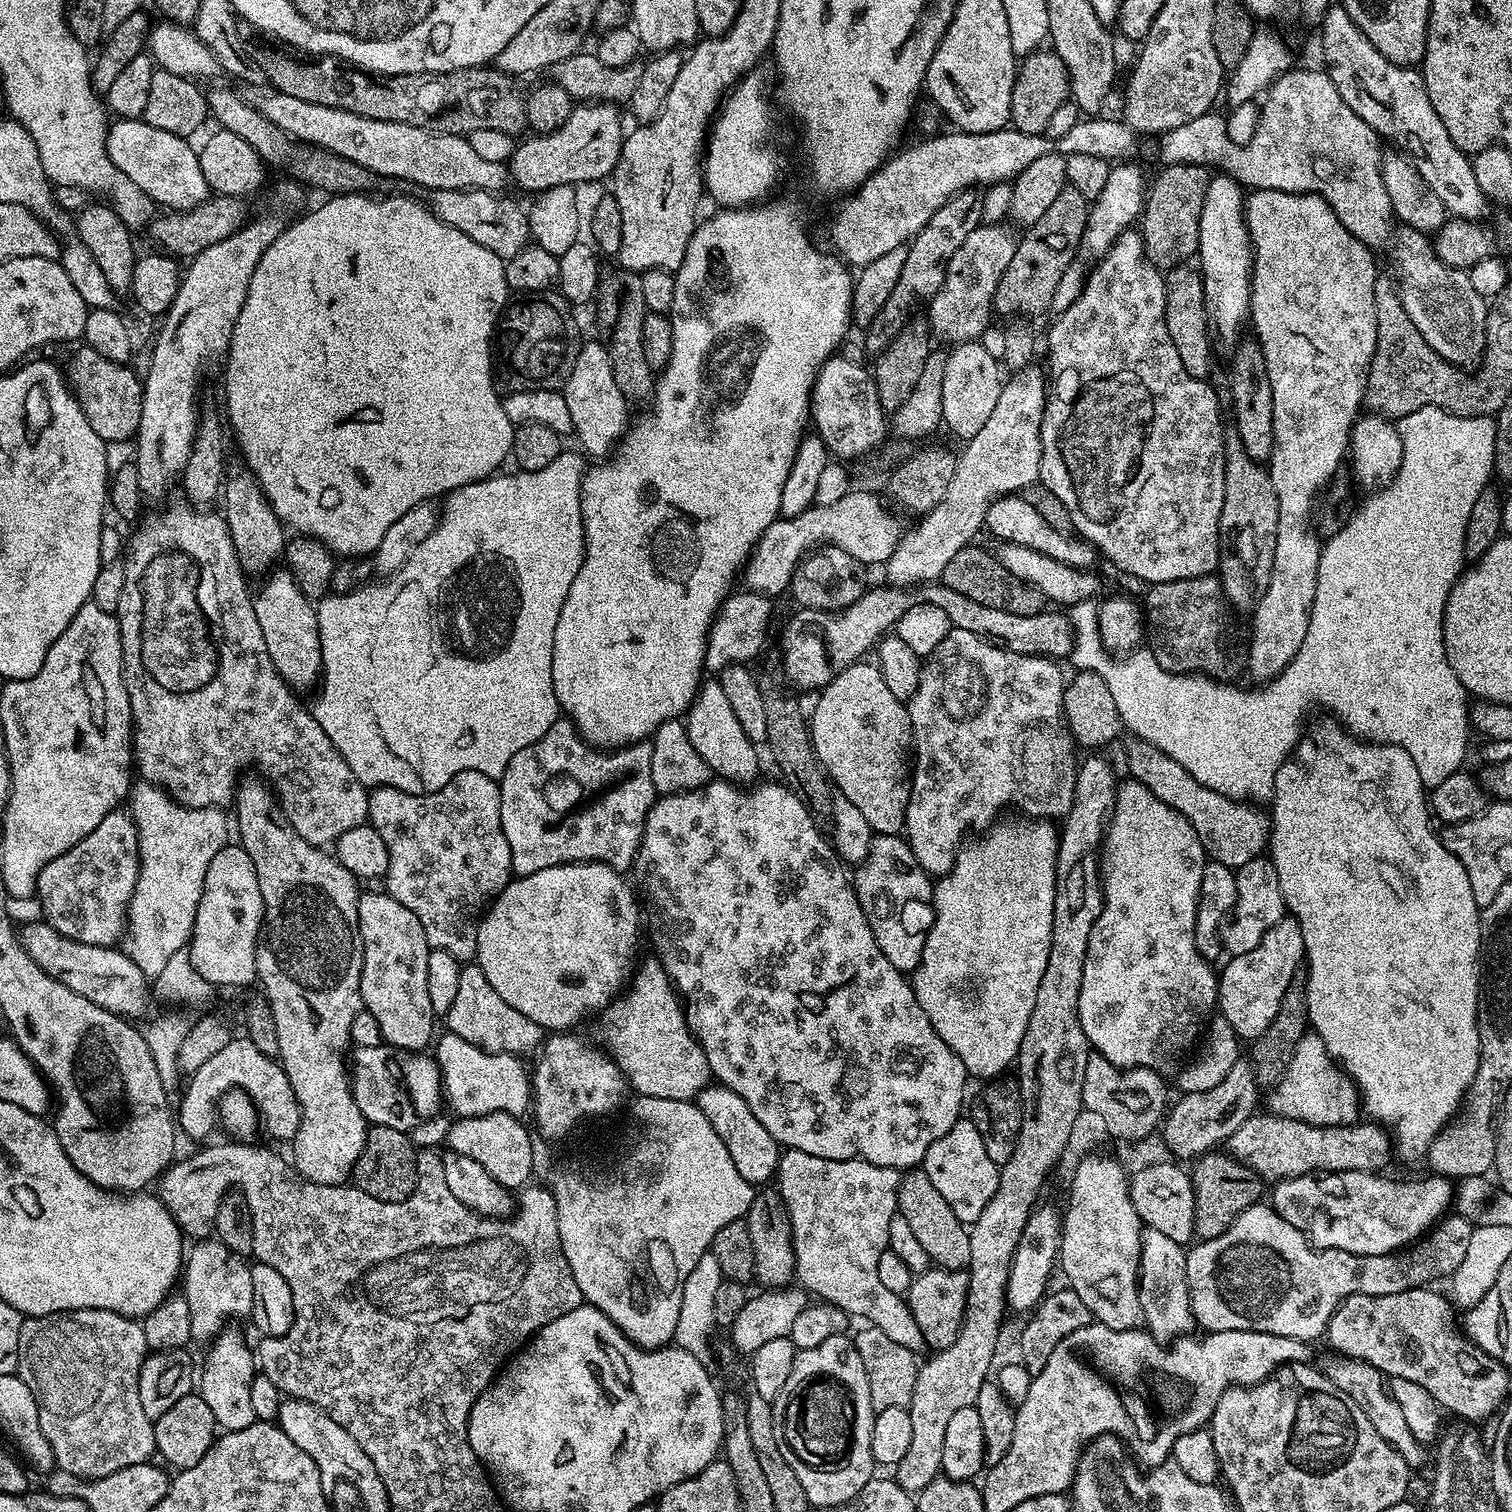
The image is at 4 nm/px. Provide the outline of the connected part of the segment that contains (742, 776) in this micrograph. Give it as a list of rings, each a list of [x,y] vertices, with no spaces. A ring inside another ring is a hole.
[[[708,679],[701,683],[686,713],[686,727],[690,742],[693,743],[694,750],[702,754],[702,760],[719,779],[741,786],[751,785],[760,772],[757,745],[753,744],[750,738],[746,738],[746,730],[742,730],[734,709],[726,699],[726,693],[722,691],[719,679]]]

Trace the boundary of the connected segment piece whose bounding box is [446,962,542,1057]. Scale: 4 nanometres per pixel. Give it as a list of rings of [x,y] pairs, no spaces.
[[[475,962],[465,963],[461,967],[454,1006],[450,1006],[446,1023],[447,1031],[451,1035],[487,1052],[505,1052],[511,1056],[523,1057],[524,1052],[535,1053],[542,1044],[542,1029],[530,1018],[526,1018],[526,1015],[514,1010],[498,991],[490,986],[490,982]]]

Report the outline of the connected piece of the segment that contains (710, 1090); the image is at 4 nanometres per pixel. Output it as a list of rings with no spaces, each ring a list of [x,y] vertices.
[[[719,1082],[709,1083],[708,1087],[703,1088],[696,1095],[694,1102],[700,1107],[702,1114],[706,1114],[706,1118],[710,1118],[710,1126],[714,1126],[714,1130],[718,1133],[718,1138],[722,1138],[726,1150],[730,1150],[730,1158],[734,1161],[738,1174],[742,1174],[742,1178],[746,1178],[746,1182],[750,1182],[754,1186],[767,1185],[764,1183],[767,1180],[769,1183],[776,1175],[782,1148],[776,1143],[770,1130],[766,1130],[766,1126],[762,1126],[762,1122],[758,1122],[758,1118],[754,1118],[754,1114],[750,1114],[750,1106],[746,1106],[746,1102],[742,1102],[742,1098],[738,1098],[738,1094],[734,1094],[734,1090],[724,1087]]]

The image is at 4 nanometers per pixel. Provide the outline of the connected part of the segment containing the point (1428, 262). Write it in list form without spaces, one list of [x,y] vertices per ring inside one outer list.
[[[1407,226],[1400,230],[1400,233],[1395,233],[1391,248],[1402,306],[1418,326],[1422,337],[1442,358],[1467,370],[1479,365],[1486,351],[1489,301],[1474,290],[1474,281],[1465,269],[1455,268],[1440,260],[1433,248],[1433,241],[1425,233]]]

